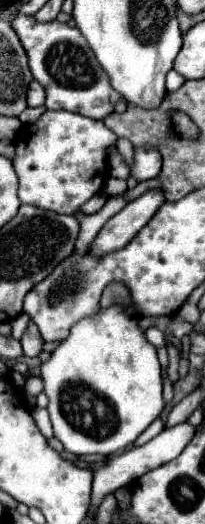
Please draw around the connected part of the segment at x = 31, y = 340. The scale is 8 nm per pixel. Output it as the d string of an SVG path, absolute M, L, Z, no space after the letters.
M28 322L28 328L22 334L20 342L22 342L22 348L24 348L24 356L38 356L40 354L44 340L42 340L38 326L34 322Z

